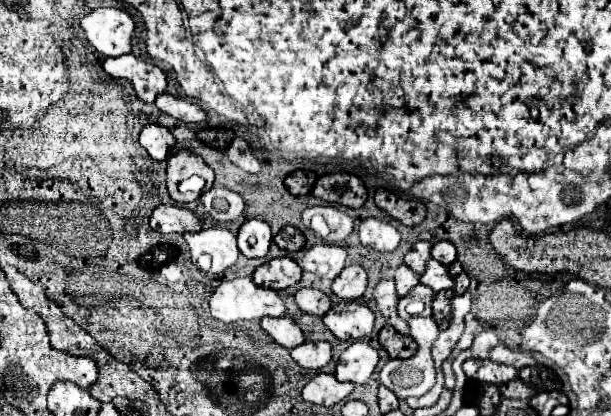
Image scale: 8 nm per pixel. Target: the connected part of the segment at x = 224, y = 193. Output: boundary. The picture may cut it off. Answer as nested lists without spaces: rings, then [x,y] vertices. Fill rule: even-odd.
[[[211,188],[201,194],[201,202],[207,208],[207,212],[219,220],[219,222],[231,222],[237,220],[243,214],[243,198],[227,188]]]

